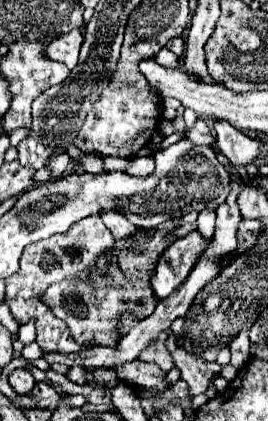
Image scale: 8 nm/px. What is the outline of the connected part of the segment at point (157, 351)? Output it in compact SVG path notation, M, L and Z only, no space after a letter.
M164 329L160 335L158 335L158 339L154 341L154 343L150 343L144 351L142 351L142 355L140 355L140 359L142 361L150 361L150 363L158 363L166 373L172 369L172 365L174 365L174 361L172 361L172 355L170 355L170 351L168 351L168 347L166 347L166 339L168 339L168 335L170 335L170 329Z

